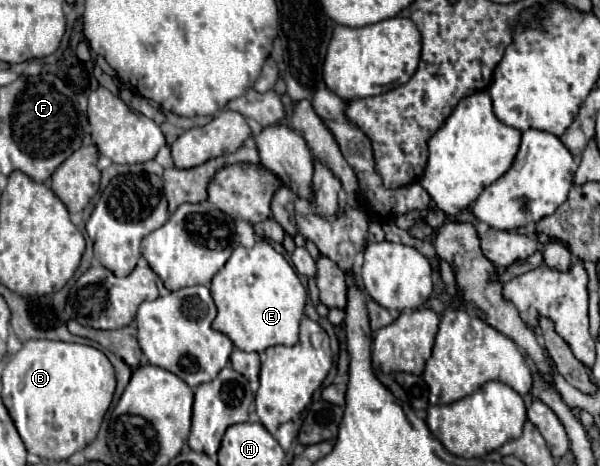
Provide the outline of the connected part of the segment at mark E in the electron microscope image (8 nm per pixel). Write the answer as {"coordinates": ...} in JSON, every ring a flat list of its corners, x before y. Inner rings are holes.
{"coordinates":[[258,239,254,247,238,247,226,265,212,279,212,299,218,315,212,327,242,349,262,353,272,345,296,345,298,327,304,315,306,289,294,267,266,239]]}

